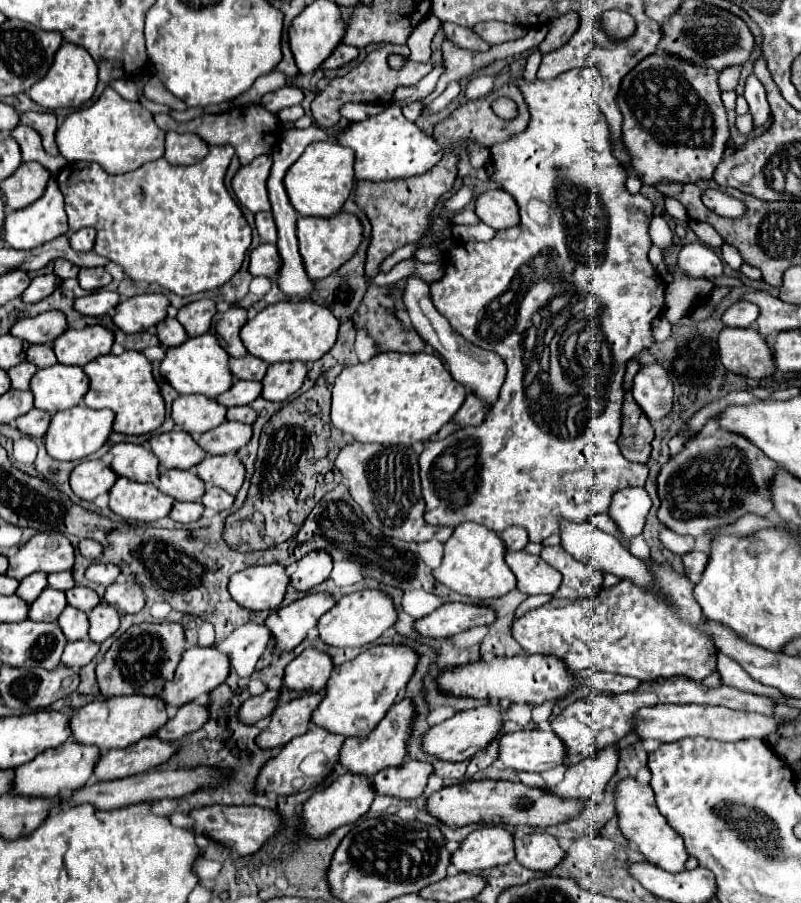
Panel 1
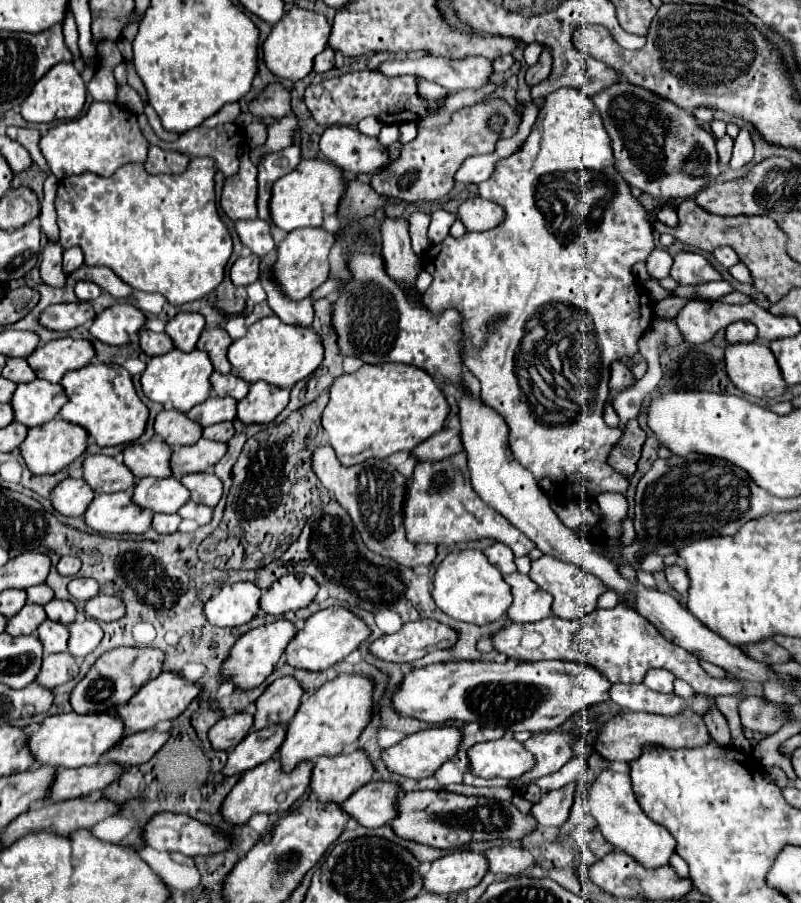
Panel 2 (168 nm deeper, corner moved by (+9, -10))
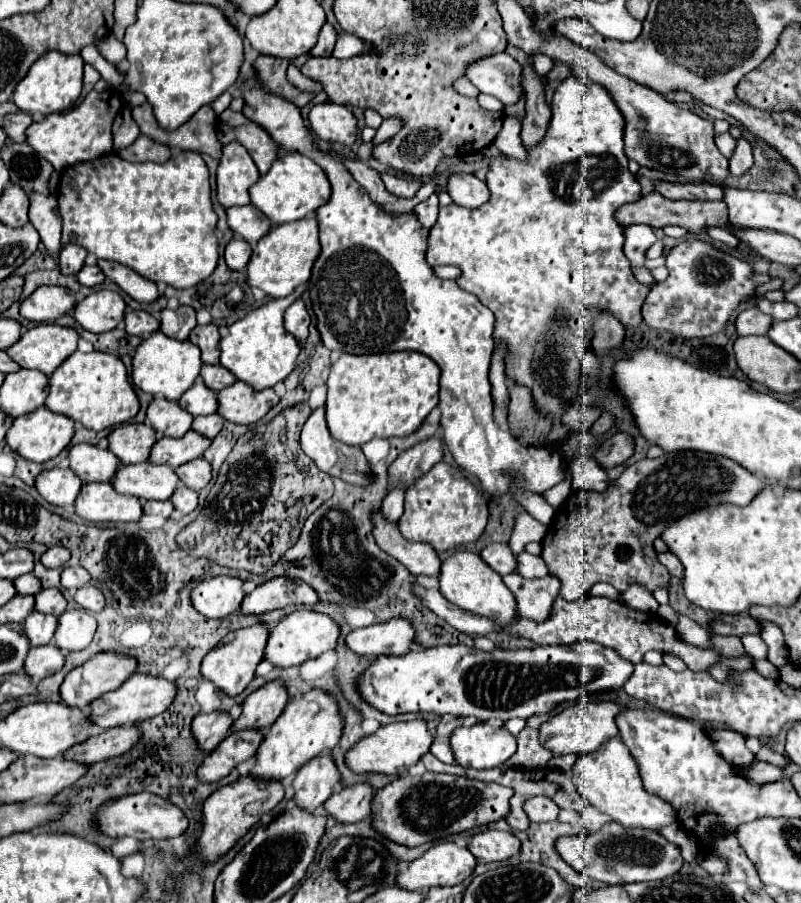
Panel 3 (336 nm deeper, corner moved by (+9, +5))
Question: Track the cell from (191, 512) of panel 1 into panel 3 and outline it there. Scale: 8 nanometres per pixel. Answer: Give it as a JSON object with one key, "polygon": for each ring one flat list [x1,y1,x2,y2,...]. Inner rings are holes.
{"polygon":[[144,501,144,513,146,515,162,515,162,517,170,517,174,511,172,501]]}

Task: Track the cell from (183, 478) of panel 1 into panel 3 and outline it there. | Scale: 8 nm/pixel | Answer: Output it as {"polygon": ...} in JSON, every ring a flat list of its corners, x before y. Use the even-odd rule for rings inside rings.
{"polygon":[[148,461,142,465,122,465,114,479,114,487,120,493,134,495,140,499,158,499,158,501,170,499,178,483,180,477,172,467,154,465]]}

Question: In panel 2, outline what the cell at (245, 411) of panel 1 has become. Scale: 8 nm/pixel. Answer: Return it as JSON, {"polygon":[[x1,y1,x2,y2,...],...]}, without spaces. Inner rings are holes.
{"polygon":[[222,422,222,424,212,424,202,430,202,438,216,440,216,442,228,442,234,436,232,422]]}

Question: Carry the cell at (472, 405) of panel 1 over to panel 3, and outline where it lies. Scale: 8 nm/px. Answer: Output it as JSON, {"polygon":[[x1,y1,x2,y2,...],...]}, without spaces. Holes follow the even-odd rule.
{"polygon":[[438,435,428,437,396,457,396,461,390,465,390,477,394,483,404,481,406,485,410,485,416,477,426,473,442,457,442,439]]}

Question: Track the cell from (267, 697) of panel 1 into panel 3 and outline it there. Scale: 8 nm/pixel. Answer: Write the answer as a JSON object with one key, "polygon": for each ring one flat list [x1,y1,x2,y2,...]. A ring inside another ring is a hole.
{"polygon":[[226,711,198,713,192,721,192,733,194,733,200,749,212,751,228,735,232,723,234,723,234,719]]}

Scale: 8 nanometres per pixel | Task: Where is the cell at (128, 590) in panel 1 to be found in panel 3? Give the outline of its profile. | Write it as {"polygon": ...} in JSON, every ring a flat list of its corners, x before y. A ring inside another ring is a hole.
{"polygon":[[84,585,84,587,80,587,80,589,76,591,74,599,76,599,76,603,78,603,80,607,84,607,84,609,88,609,88,611,92,611,92,613,94,613,94,611,102,611,104,605,106,605,106,597,104,597,102,589,98,589,98,587,94,587,94,585]]}

